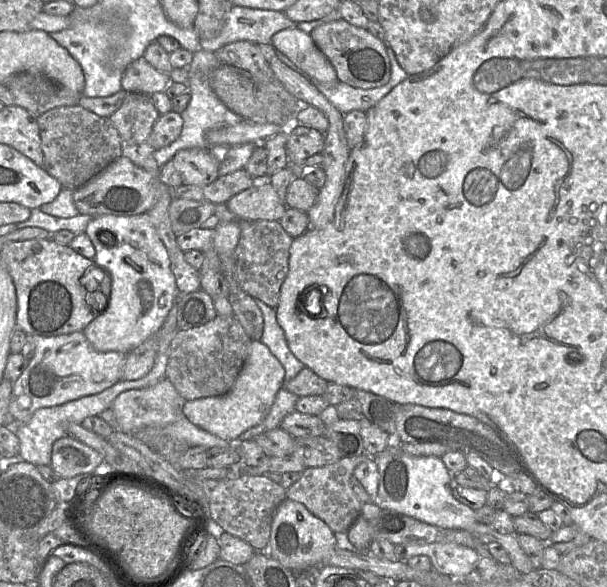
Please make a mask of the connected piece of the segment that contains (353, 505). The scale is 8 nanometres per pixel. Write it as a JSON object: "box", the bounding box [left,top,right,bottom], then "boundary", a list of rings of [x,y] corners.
{"box":[286,454,372,532],"boundary":[[[367,454],[354,457],[341,457],[337,462],[321,466],[307,467],[301,472],[299,480],[286,489],[286,498],[302,503],[314,516],[323,520],[330,529],[346,532],[361,515],[362,503],[356,497],[350,482],[355,467],[372,458]]]}

